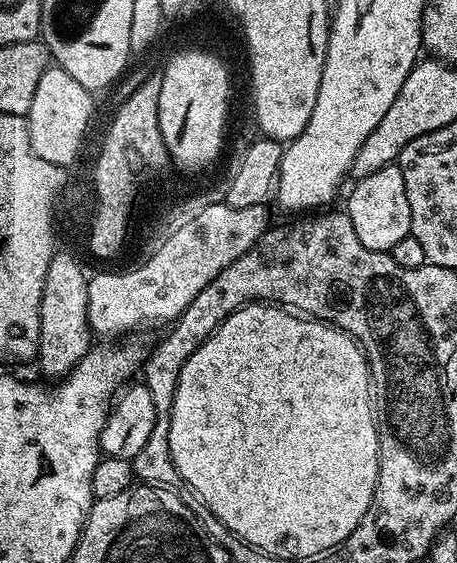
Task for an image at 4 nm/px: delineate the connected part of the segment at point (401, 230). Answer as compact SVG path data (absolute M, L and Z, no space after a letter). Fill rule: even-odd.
M397 165L376 169L368 177L353 184L350 196L346 199L344 214L352 221L356 237L360 237L364 249L390 252L404 237L411 235L408 196L405 192L404 176Z

